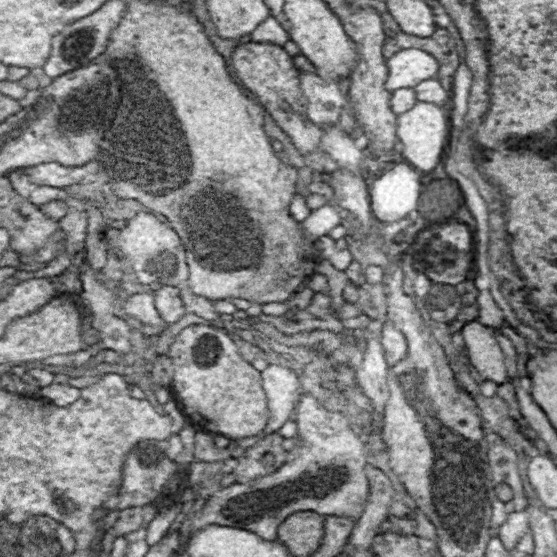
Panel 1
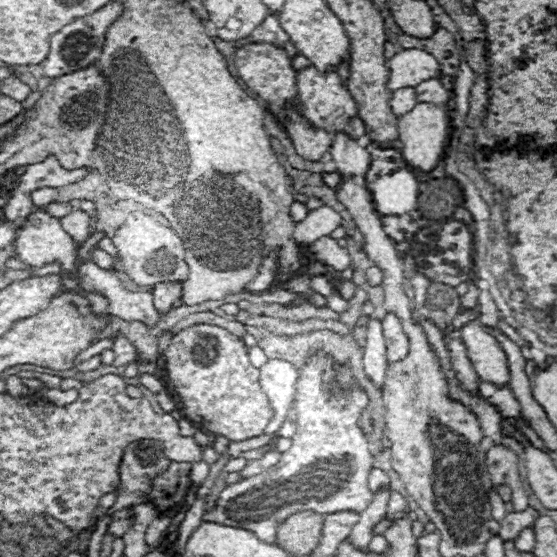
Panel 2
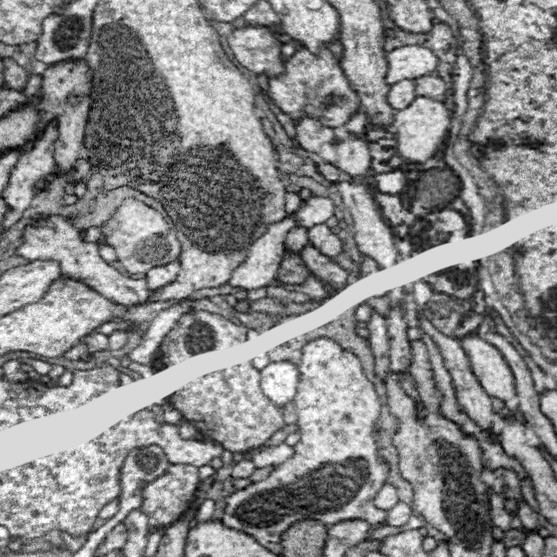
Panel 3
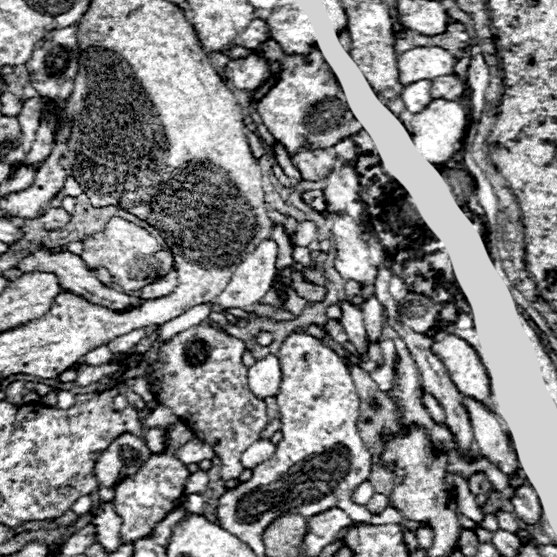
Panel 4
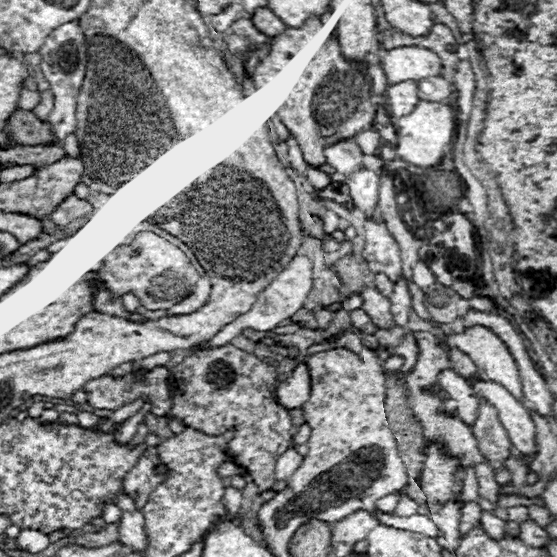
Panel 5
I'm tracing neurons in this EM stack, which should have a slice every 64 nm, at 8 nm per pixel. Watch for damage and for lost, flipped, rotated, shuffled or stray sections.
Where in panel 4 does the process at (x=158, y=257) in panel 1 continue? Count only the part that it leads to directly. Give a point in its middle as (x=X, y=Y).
(x=133, y=257)

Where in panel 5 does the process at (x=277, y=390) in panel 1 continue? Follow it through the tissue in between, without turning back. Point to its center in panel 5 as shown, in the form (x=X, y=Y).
(x=293, y=393)

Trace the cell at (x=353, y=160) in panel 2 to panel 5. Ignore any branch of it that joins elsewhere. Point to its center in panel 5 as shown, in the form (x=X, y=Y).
(x=365, y=187)

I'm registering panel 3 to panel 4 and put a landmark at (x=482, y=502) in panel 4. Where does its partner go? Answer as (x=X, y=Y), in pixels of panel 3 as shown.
(x=508, y=505)

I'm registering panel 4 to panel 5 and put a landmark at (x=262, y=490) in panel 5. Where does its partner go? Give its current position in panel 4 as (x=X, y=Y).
(x=233, y=475)

